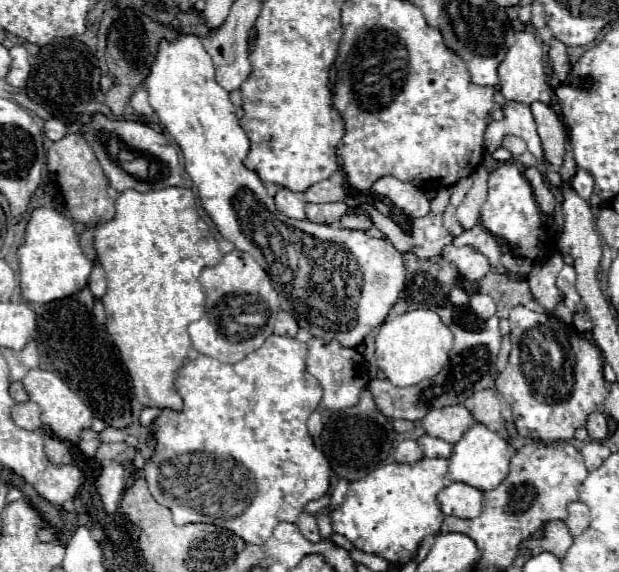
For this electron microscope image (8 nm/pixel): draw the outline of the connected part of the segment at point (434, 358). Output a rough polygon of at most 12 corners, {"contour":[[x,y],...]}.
{"contour":[[434,311],[386,321],[376,361],[394,385],[434,377],[452,331]]}

